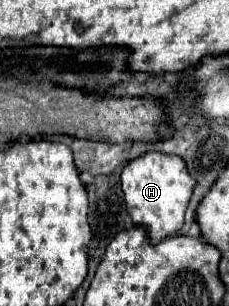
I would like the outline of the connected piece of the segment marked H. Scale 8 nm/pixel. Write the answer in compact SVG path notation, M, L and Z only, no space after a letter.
M147 151L145 155L129 161L121 173L121 187L127 205L127 213L135 225L143 225L149 231L153 243L175 235L183 227L187 203L193 195L197 181L191 177L185 161L179 155Z

